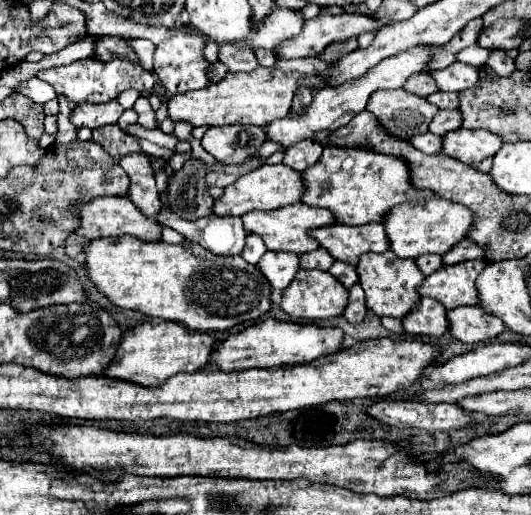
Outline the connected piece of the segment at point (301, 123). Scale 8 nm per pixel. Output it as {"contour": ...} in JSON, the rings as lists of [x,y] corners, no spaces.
{"contour":[[[408,49],[408,53],[398,53],[396,56],[382,60],[378,65],[370,69],[368,73],[364,73],[362,77],[346,81],[344,85],[340,85],[336,89],[328,89],[328,87],[318,89],[314,93],[312,103],[304,109],[304,113],[300,113],[300,115],[290,113],[290,115],[286,115],[282,119],[272,121],[272,125],[266,125],[264,127],[266,139],[282,145],[284,149],[288,149],[288,147],[296,145],[298,141],[310,139],[312,135],[316,135],[320,131],[336,131],[340,127],[346,127],[360,111],[364,111],[364,107],[368,103],[368,97],[374,91],[378,91],[378,89],[400,89],[406,79],[414,73],[420,73],[423,70],[424,65],[432,59],[432,53],[434,53],[434,49],[432,51]]]}

